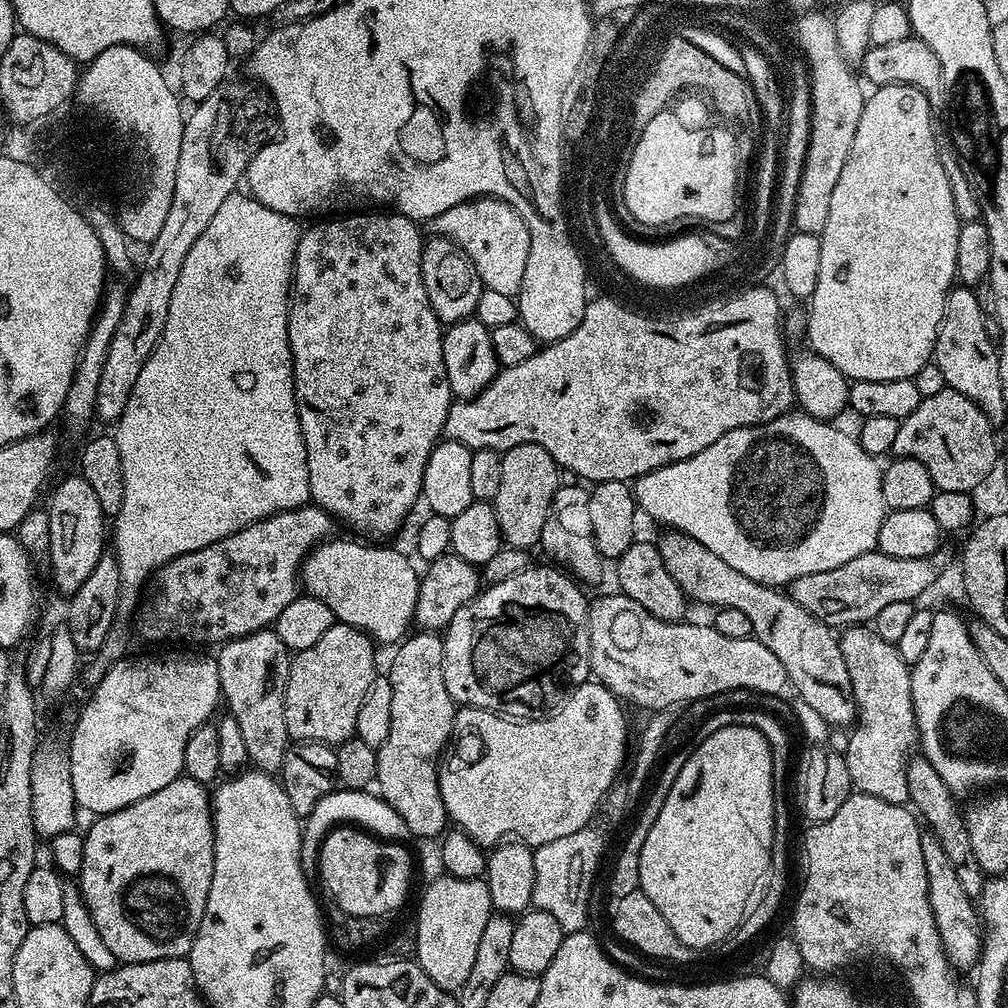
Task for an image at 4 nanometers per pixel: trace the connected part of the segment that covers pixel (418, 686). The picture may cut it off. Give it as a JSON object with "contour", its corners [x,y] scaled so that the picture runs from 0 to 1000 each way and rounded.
{"contour":[[[417,625],[412,629],[397,636],[390,646],[394,647],[389,651],[389,660],[383,664],[387,685],[391,685],[387,728],[383,736],[373,743],[371,778],[375,789],[403,815],[407,830],[436,830],[445,812],[437,791],[435,759],[448,733],[448,713],[454,702],[446,688],[442,688],[442,673],[438,673],[439,634],[432,627]]]}

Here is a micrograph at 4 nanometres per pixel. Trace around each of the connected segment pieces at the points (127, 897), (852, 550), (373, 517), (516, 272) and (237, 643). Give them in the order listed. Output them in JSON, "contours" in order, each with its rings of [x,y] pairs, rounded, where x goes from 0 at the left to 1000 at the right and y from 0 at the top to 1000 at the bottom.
{"contours":[[[[180,769],[178,774],[169,776],[169,780],[161,780],[161,784],[153,784],[153,788],[145,788],[137,796],[125,800],[121,804],[106,806],[104,810],[95,810],[87,825],[82,826],[83,846],[81,859],[77,866],[77,880],[80,891],[84,895],[89,911],[93,913],[97,926],[101,929],[106,941],[124,956],[137,954],[153,954],[154,952],[168,952],[169,950],[186,949],[188,938],[196,927],[196,919],[200,915],[200,907],[204,903],[204,891],[208,887],[208,875],[212,871],[212,823],[210,822],[210,796],[208,786],[203,779],[195,774]]],[[[787,407],[759,421],[746,421],[742,425],[724,427],[720,431],[716,431],[716,435],[712,435],[712,438],[700,442],[700,446],[680,456],[657,462],[630,477],[629,491],[634,507],[638,511],[640,508],[645,515],[652,516],[655,520],[663,520],[659,522],[664,525],[679,528],[685,534],[696,538],[696,542],[700,542],[700,546],[708,546],[708,550],[712,550],[712,554],[716,554],[721,561],[728,563],[733,568],[740,569],[742,573],[746,573],[752,578],[781,581],[800,569],[827,565],[827,562],[835,562],[838,558],[843,558],[843,554],[851,554],[869,544],[871,526],[875,526],[875,518],[879,511],[875,494],[874,457],[870,453],[859,450],[859,446],[855,446],[855,442],[849,438],[848,432],[844,428],[836,429],[827,422],[829,421],[799,412],[797,408]]],[[[361,208],[356,212],[341,212],[336,216],[321,216],[311,226],[303,225],[298,231],[294,255],[290,261],[290,284],[286,303],[286,334],[290,348],[290,374],[294,380],[294,402],[300,423],[300,435],[304,442],[304,466],[308,470],[308,496],[314,504],[323,506],[334,517],[346,520],[361,534],[385,532],[397,524],[397,519],[412,502],[421,483],[423,458],[429,443],[438,436],[442,411],[449,399],[446,379],[442,375],[442,363],[438,359],[438,335],[437,316],[423,296],[423,284],[419,280],[419,248],[421,238],[414,219],[397,213],[392,208]]],[[[477,194],[471,198],[463,198],[454,204],[446,204],[438,212],[428,219],[428,229],[434,234],[448,238],[466,256],[466,260],[474,268],[476,281],[486,288],[494,288],[498,292],[511,295],[518,284],[518,272],[522,272],[522,256],[520,250],[506,250],[506,268],[498,274],[498,254],[504,254],[504,244],[528,244],[528,240],[510,240],[516,234],[516,221],[520,215],[508,218],[511,208],[500,198],[486,194]]],[[[273,625],[253,627],[217,640],[213,648],[221,697],[236,716],[249,761],[267,768],[277,767],[284,752],[288,731],[284,724],[282,682],[288,648]]]]}

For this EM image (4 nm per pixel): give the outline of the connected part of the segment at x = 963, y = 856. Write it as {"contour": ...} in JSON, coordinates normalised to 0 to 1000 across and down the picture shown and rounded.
{"contour":[[[915,748],[908,749],[902,755],[900,764],[900,786],[902,797],[913,807],[914,813],[922,819],[923,824],[935,835],[935,843],[941,848],[942,855],[953,876],[965,893],[971,892],[976,885],[977,867],[971,861],[971,857],[964,844],[960,821],[957,817],[955,807],[951,806],[947,796],[947,789],[932,771],[921,753]]]}

